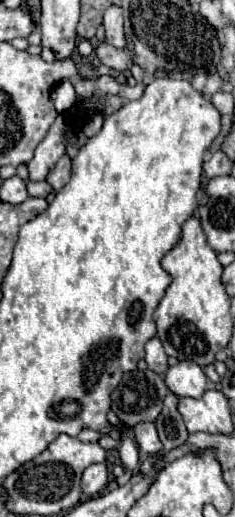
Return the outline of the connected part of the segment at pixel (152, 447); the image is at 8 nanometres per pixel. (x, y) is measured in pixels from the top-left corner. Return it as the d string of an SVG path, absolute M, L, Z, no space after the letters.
M137 424L133 428L135 432L135 442L139 446L141 452L145 454L157 454L161 452L161 442L159 442L159 436L157 436L157 430L155 430L155 424Z

